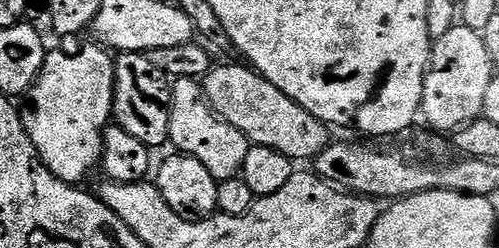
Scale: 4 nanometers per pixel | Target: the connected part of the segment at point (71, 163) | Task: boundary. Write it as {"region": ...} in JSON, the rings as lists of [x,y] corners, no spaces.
{"region":[[[93,46],[74,52],[51,50],[28,92],[30,104],[21,112],[22,124],[43,165],[60,181],[75,185],[101,164],[102,135],[114,114],[116,59],[105,46]]]}

